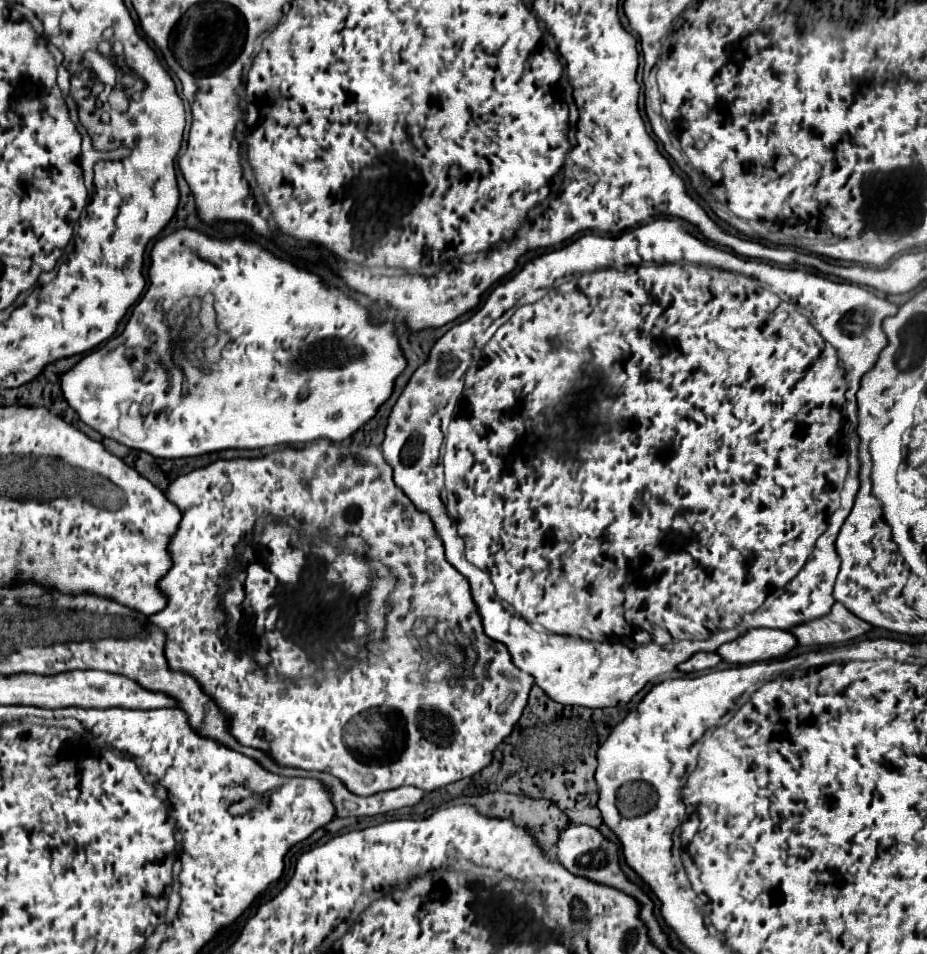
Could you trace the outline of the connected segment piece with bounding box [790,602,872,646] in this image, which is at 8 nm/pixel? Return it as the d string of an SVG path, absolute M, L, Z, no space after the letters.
M836 602L830 614L794 626L790 632L796 636L798 644L802 646L826 646L826 644L840 644L840 642L854 640L866 634L870 628L872 626L868 622L860 620L850 610L846 610L840 602Z

